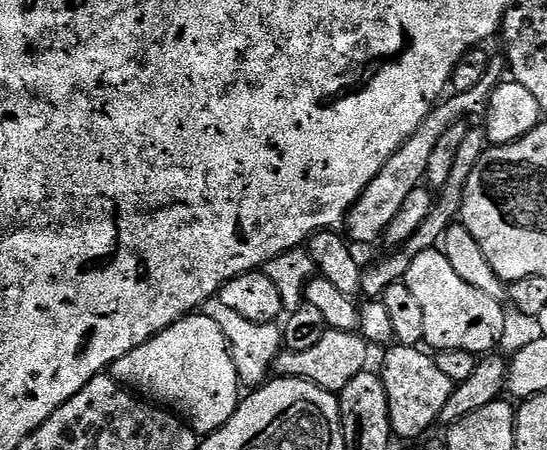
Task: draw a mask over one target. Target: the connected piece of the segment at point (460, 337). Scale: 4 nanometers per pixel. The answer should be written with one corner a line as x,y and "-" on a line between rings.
435,248
422,252
412,260
405,276
405,284
412,288
420,308
424,308
425,345
434,346
435,351
463,350
482,356
502,338
506,330
506,314
502,311
503,303
492,296
484,296
472,284
456,276
456,268
448,264
446,255

